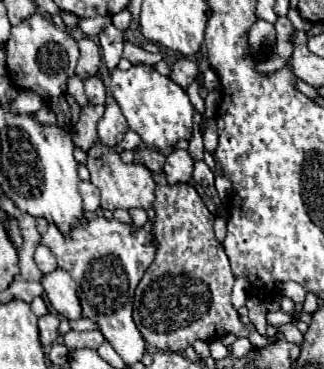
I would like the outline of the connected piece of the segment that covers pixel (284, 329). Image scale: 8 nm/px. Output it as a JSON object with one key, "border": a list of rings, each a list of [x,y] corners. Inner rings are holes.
{"border":[[[287,323],[278,328],[289,342],[293,342],[299,346],[303,343],[303,334],[293,325],[293,323]]]}

